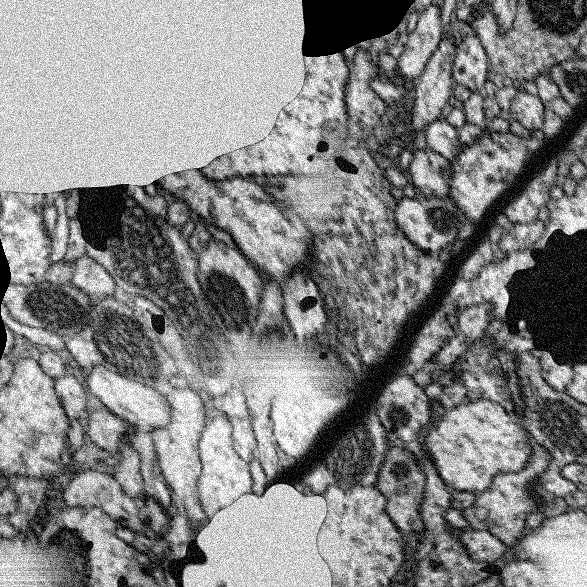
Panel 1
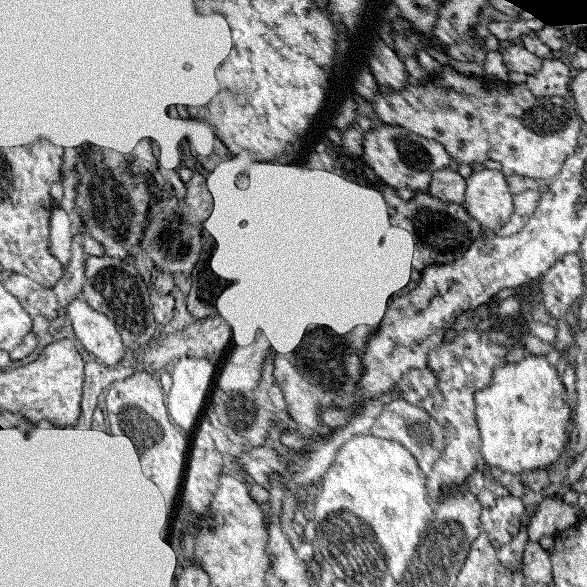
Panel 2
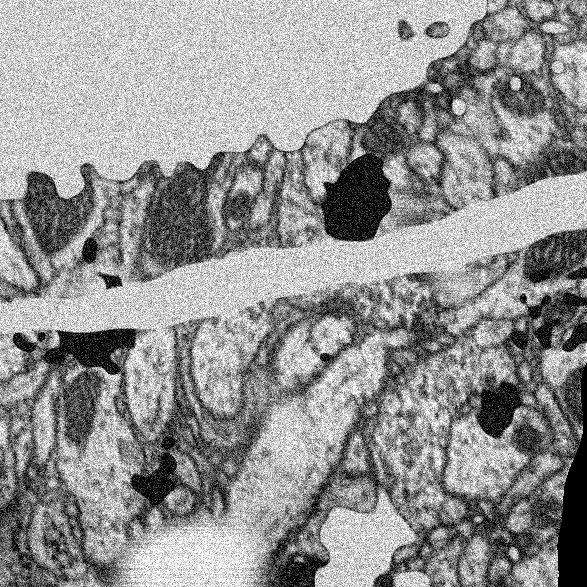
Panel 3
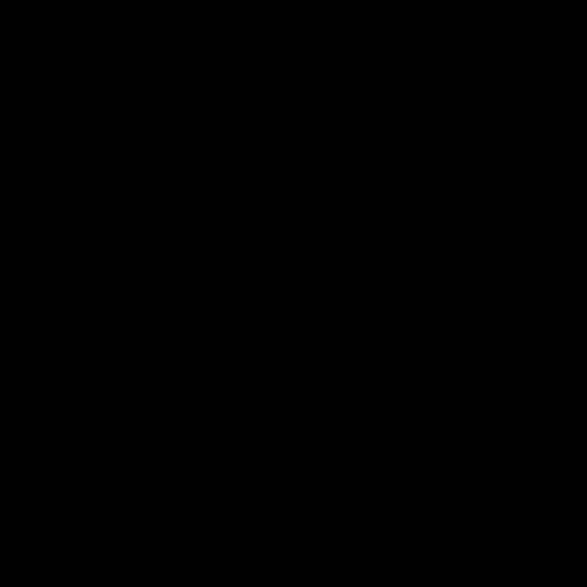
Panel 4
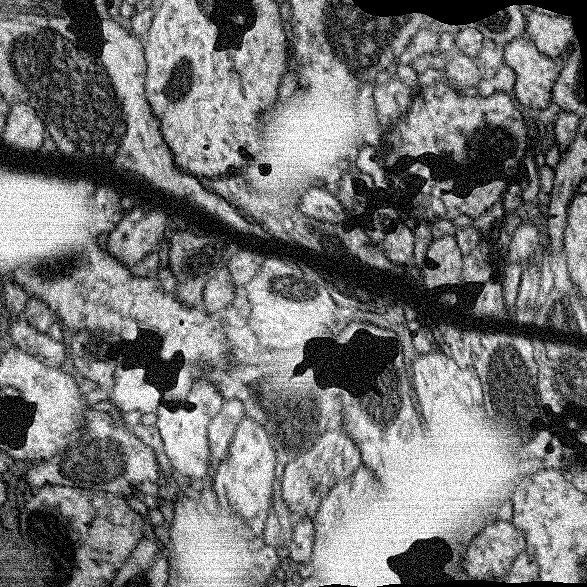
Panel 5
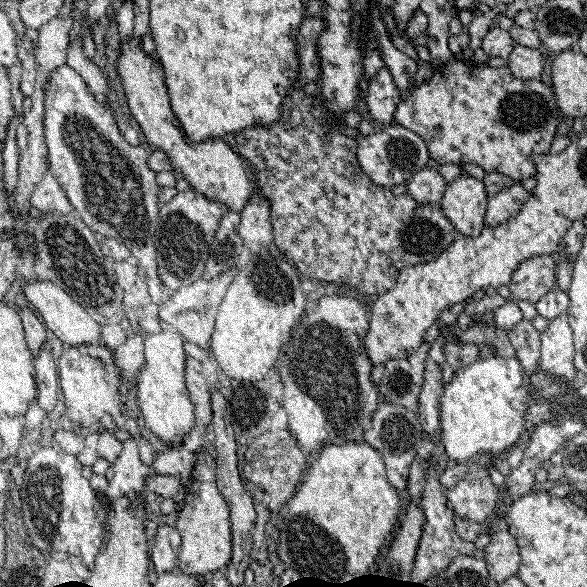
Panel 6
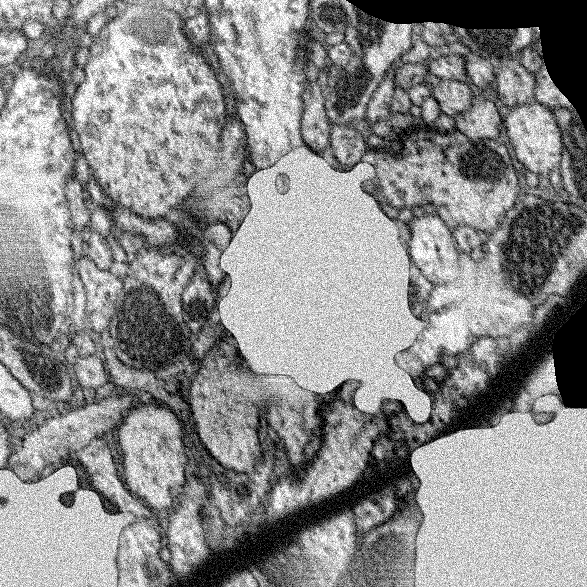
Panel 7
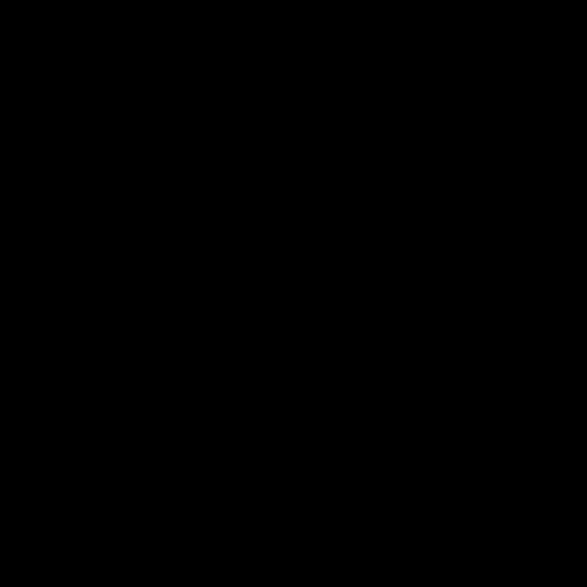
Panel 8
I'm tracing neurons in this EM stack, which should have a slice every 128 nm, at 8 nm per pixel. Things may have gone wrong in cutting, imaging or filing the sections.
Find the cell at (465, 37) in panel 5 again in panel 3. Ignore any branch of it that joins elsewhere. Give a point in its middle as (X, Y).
(542, 11)

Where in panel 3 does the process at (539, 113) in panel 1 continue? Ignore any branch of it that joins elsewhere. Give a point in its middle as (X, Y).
(508, 25)

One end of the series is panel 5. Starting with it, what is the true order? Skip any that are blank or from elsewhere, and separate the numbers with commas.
5, 1, 6, 2, 7, 3

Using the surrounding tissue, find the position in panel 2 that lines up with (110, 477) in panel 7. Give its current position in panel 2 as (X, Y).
(161, 406)

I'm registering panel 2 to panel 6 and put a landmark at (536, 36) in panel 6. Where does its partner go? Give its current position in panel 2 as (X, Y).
(552, 52)

